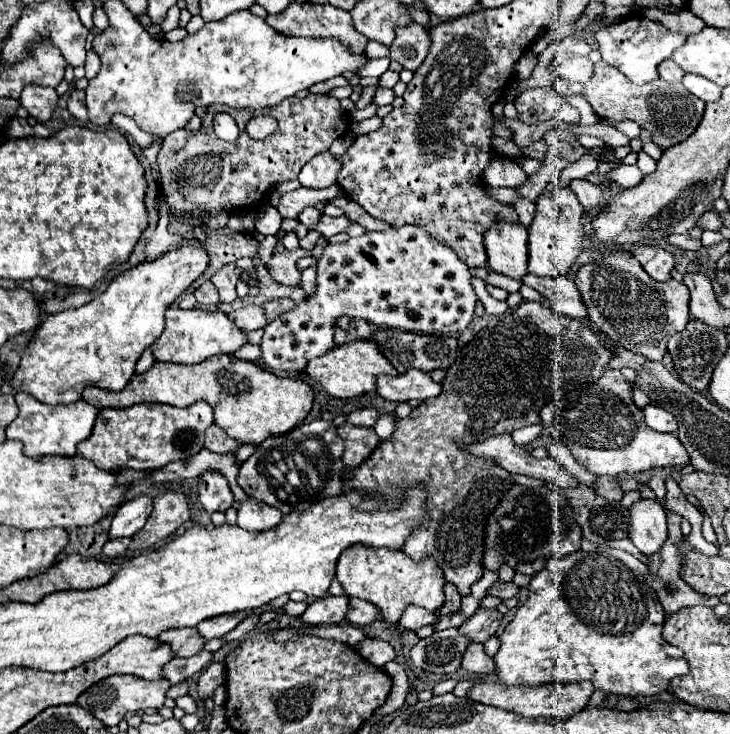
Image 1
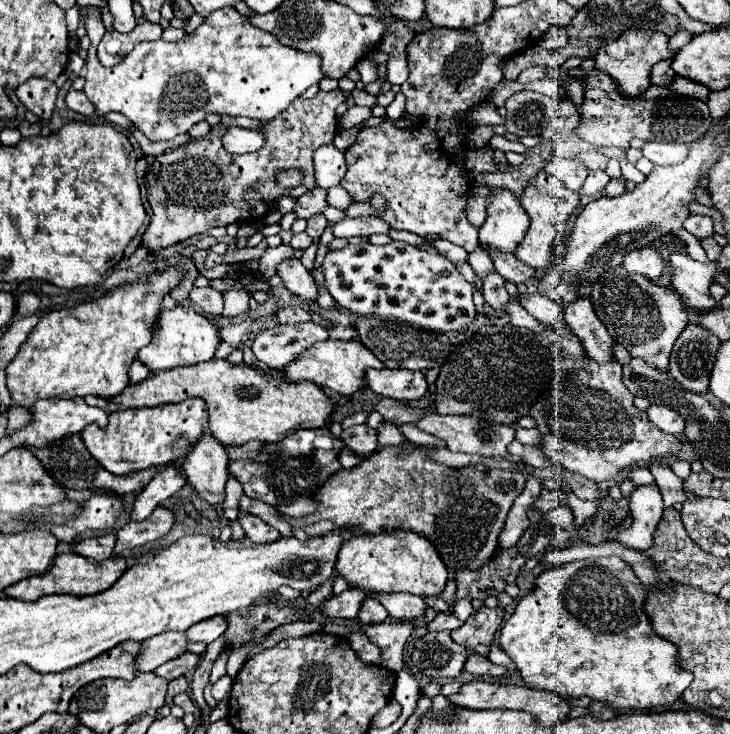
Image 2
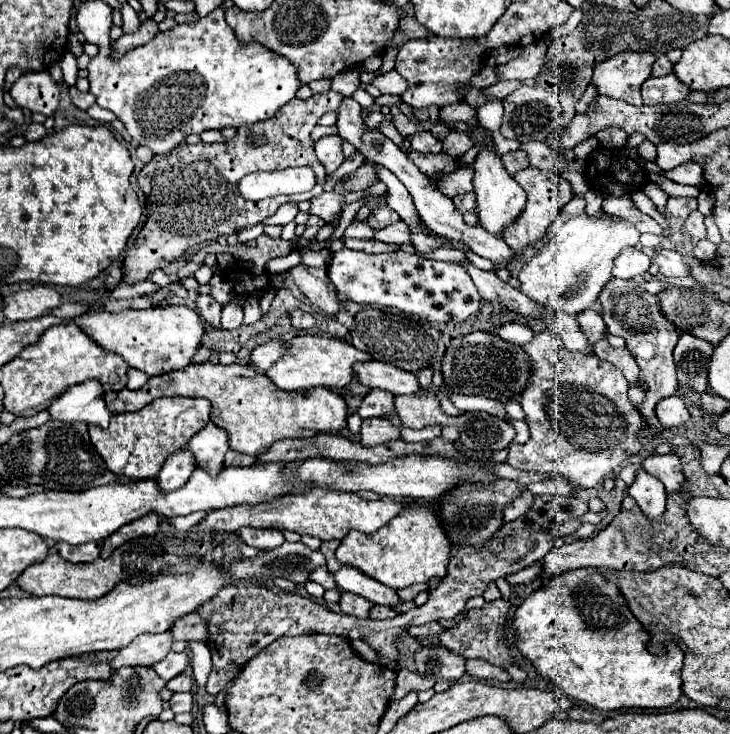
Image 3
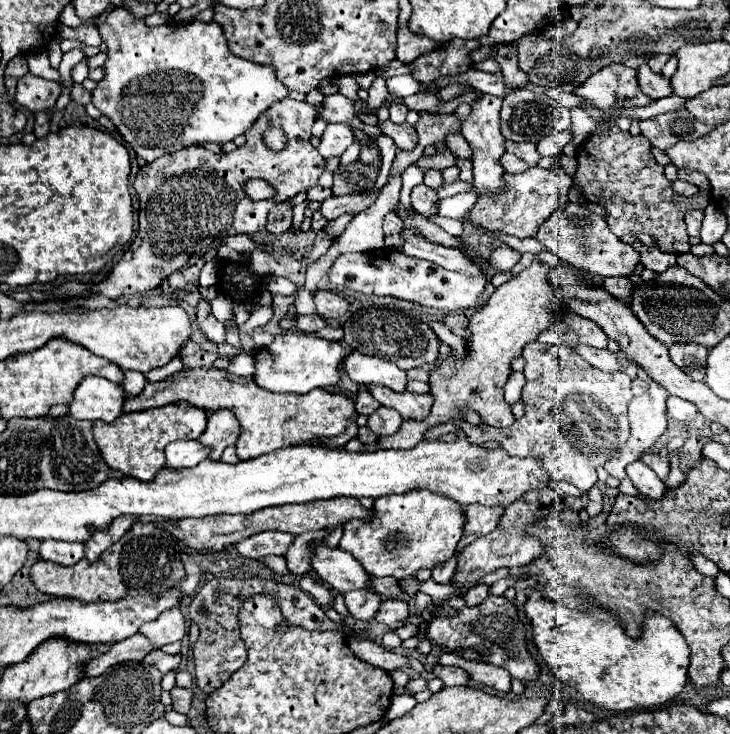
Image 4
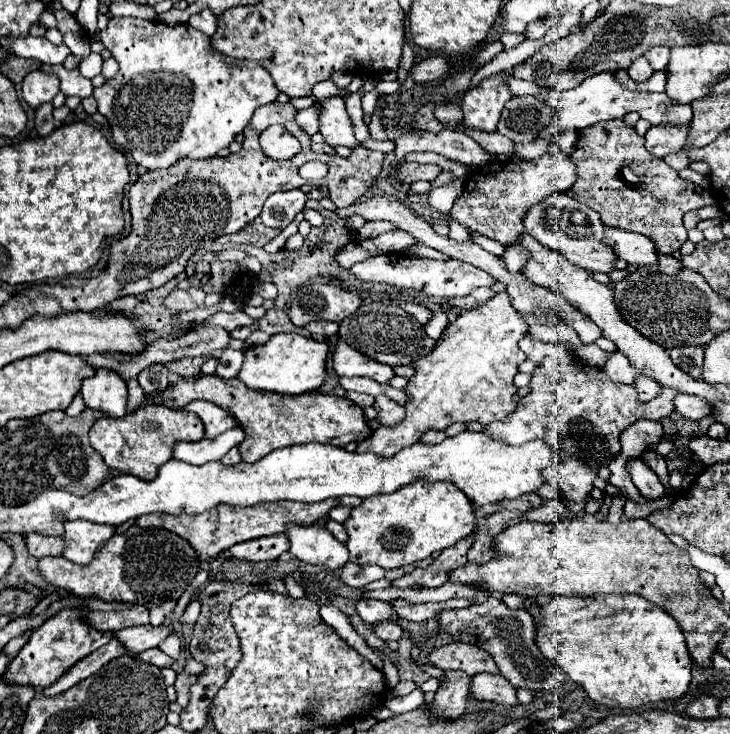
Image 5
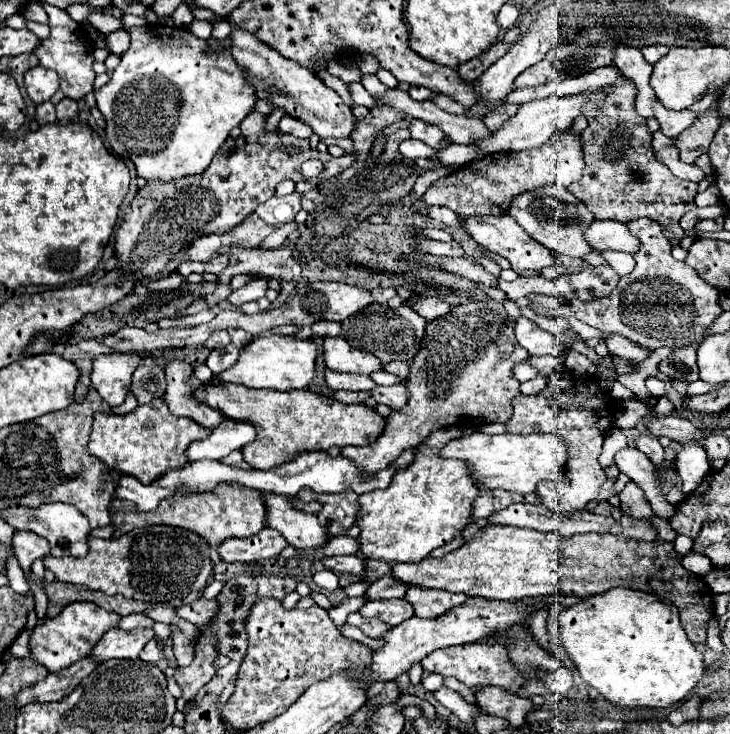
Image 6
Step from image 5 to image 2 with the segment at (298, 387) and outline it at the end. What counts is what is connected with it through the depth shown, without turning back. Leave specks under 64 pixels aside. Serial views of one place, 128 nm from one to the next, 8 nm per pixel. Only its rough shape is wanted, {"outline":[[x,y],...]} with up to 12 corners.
{"outline":[[324,340],[284,368],[342,396],[384,364],[360,340]]}

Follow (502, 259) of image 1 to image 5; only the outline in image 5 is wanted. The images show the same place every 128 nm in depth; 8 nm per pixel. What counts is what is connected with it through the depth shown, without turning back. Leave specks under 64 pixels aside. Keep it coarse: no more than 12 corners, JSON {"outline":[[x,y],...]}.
{"outline":[[506,70],[462,100],[466,128],[496,132],[512,98]]}

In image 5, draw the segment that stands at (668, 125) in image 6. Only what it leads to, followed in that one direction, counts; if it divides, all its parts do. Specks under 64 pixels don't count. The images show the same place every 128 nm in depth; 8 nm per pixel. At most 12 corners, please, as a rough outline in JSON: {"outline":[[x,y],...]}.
{"outline":[[614,72],[550,90],[556,120],[538,138],[638,112],[688,124],[692,108],[664,92],[628,90]]}

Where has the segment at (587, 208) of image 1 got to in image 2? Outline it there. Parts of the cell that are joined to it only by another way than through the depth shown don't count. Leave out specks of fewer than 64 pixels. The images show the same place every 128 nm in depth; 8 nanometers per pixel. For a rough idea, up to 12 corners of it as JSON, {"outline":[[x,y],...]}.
{"outline":[[552,158],[546,168],[566,188],[580,192],[586,168],[576,160]]}

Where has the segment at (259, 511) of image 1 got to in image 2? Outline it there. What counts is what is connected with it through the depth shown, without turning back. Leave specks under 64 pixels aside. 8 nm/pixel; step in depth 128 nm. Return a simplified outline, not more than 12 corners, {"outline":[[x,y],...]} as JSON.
{"outline":[[244,512],[238,516],[246,536],[252,542],[266,544],[278,540],[280,532]]}

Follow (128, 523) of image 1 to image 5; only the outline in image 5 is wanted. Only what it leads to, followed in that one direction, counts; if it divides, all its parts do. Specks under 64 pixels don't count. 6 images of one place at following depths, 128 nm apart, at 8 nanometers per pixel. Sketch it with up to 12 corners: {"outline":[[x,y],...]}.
{"outline":[[232,428],[214,440],[176,442],[172,458],[188,464],[220,460],[244,438]]}

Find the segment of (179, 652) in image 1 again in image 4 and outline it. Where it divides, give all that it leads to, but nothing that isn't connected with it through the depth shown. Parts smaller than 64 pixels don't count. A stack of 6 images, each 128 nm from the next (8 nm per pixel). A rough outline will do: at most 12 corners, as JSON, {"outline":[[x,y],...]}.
{"outline":[[142,634],[112,644],[88,664],[100,676],[114,664],[142,662],[154,646]]}

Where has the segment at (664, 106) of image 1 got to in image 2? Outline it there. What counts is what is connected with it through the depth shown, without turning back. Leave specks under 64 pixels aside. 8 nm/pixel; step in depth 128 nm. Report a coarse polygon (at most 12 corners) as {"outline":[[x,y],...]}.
{"outline":[[598,68],[580,78],[576,132],[626,150],[630,136],[690,144],[706,102],[652,84],[624,96]]}

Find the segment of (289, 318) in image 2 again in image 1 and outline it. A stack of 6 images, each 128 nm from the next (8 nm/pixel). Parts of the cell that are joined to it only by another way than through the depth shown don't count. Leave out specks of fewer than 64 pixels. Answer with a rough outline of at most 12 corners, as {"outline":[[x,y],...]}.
{"outline":[[278,298],[266,302],[264,314],[266,320],[280,316],[292,308],[290,298]]}

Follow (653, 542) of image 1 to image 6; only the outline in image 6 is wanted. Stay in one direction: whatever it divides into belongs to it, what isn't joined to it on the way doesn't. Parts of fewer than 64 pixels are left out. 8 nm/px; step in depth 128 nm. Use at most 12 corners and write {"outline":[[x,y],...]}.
{"outline":[[638,448],[620,450],[616,466],[644,490],[654,514],[672,518],[656,468]]}

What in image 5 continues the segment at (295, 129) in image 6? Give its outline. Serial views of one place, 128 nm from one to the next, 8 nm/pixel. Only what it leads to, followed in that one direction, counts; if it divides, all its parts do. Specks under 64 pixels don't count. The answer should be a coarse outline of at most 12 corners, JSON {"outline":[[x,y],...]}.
{"outline":[[322,106],[300,110],[296,122],[306,134],[316,134]]}

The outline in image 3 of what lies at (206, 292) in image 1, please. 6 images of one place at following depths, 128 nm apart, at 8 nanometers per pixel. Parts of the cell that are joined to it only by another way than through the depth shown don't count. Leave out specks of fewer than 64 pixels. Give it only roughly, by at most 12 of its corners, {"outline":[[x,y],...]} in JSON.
{"outline":[[198,294],[196,308],[208,324],[220,326],[222,304]]}

